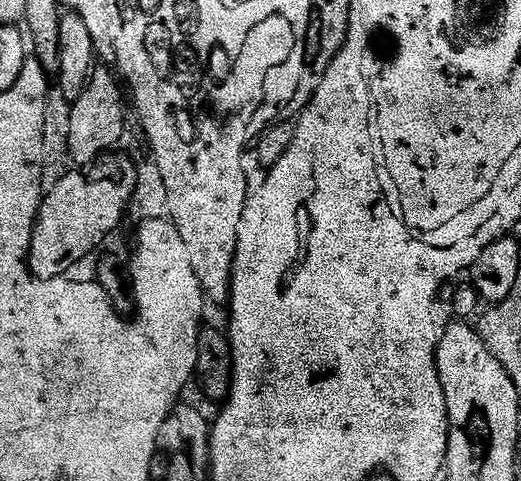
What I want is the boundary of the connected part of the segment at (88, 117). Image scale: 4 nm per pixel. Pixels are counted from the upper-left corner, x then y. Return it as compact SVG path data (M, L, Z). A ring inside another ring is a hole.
M104 67L93 68L92 75L88 78L88 85L82 91L80 98L71 102L69 108L72 110L68 113L68 153L80 164L77 165L80 167L91 166L97 159L103 158L107 154L104 152L114 148L124 137L126 93L121 82L115 76L112 78L107 72L111 73Z

